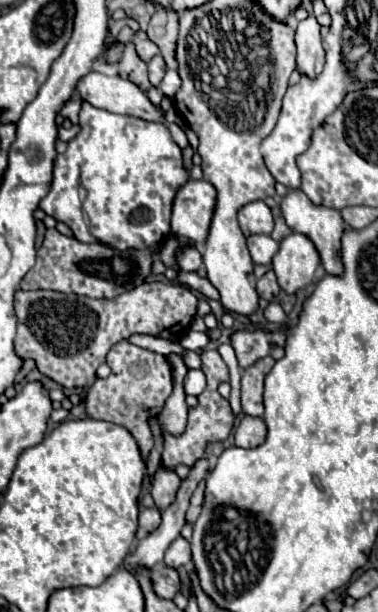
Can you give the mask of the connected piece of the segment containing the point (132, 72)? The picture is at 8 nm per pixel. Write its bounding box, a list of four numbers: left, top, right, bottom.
[118,45,152,93]

